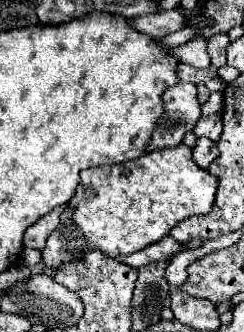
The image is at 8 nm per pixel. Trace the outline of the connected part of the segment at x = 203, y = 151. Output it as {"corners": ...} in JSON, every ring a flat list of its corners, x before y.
{"corners":[[205,136,197,138,197,144,193,148,193,160,201,166,201,168,209,168,209,164,219,156,217,152,217,144,207,140]]}

